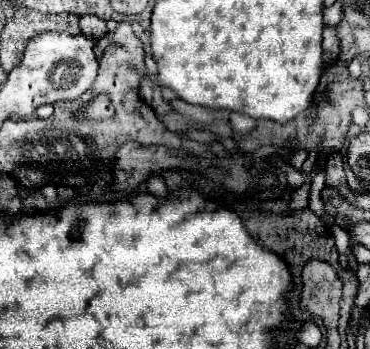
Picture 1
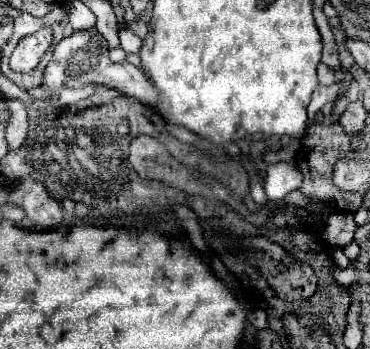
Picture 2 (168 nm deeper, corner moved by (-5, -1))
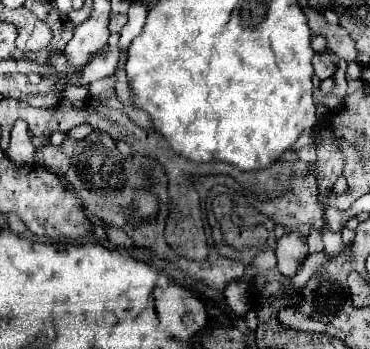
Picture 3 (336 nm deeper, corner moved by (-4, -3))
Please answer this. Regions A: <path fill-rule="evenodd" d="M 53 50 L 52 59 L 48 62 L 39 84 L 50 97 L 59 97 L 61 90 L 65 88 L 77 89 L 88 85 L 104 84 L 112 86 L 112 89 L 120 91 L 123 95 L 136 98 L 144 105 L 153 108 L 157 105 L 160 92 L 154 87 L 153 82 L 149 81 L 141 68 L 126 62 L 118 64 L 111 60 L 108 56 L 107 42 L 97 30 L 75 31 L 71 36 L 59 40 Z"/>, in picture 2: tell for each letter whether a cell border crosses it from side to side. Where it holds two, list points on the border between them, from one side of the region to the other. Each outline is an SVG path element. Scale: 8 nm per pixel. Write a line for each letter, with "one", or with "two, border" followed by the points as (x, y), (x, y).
A: one

